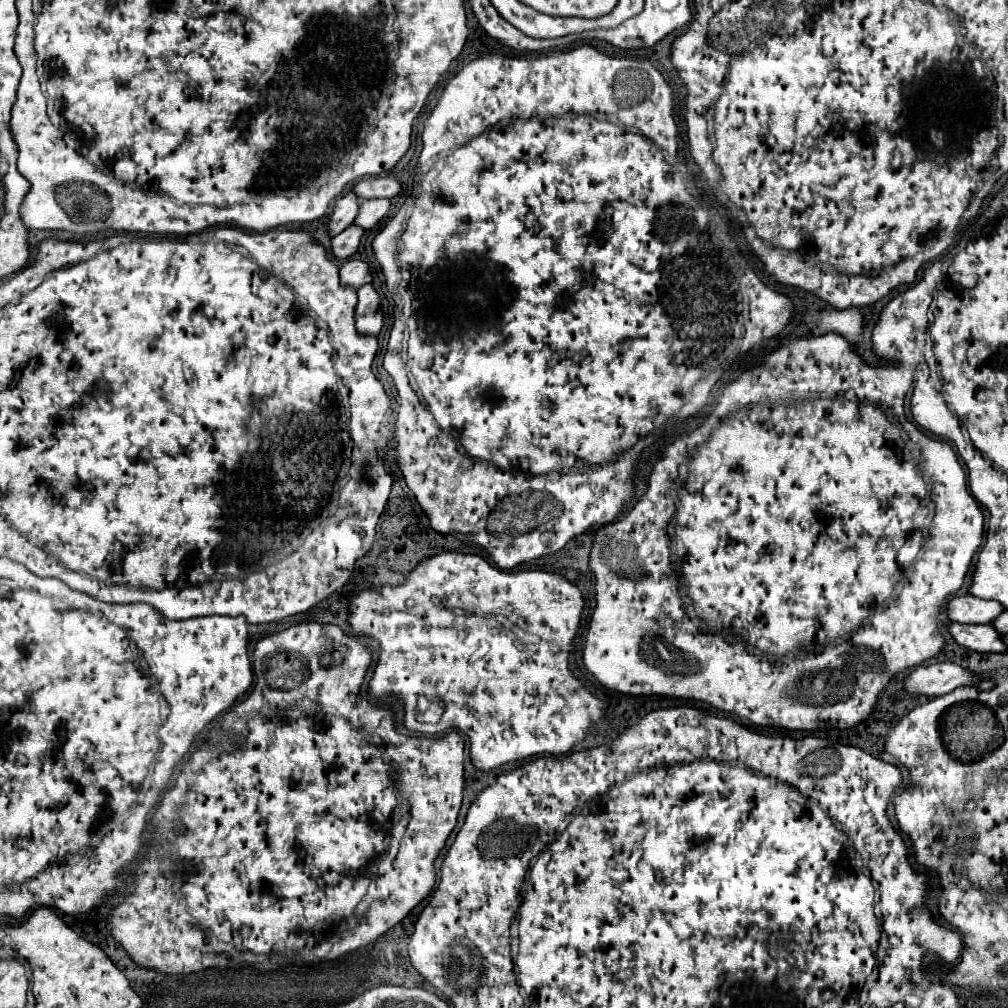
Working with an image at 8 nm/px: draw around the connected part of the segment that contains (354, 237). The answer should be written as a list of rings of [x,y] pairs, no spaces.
[[[353,224],[347,230],[343,230],[341,234],[337,234],[333,238],[333,256],[339,260],[353,256],[359,250],[363,234],[365,234],[365,230],[361,230],[357,224]]]

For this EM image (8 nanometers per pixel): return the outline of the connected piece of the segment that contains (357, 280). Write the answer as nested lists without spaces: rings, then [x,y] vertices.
[[[347,260],[345,264],[341,264],[339,276],[345,286],[353,286],[353,288],[361,288],[363,284],[369,284],[373,280],[371,268],[363,260]]]

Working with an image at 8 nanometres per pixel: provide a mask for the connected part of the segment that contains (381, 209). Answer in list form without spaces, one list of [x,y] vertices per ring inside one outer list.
[[[383,198],[383,200],[363,200],[361,202],[361,210],[359,210],[355,222],[361,228],[369,230],[369,228],[377,226],[381,222],[381,218],[387,216],[389,208],[391,208],[391,202],[387,198]]]

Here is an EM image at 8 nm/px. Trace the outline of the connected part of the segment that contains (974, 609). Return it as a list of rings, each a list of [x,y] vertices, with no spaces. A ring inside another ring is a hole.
[[[957,596],[947,606],[947,616],[959,624],[993,624],[1005,610],[1003,604],[993,600],[981,600],[975,596]]]

